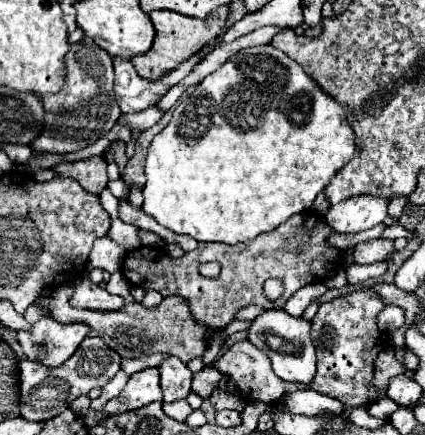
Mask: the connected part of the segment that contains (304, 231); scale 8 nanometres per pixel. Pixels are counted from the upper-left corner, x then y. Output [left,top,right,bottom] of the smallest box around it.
[122,212,340,328]

